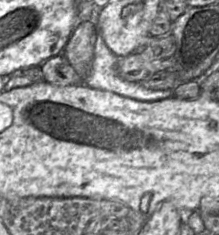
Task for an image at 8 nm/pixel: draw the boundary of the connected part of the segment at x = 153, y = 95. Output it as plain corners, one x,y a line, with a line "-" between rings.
102,35
96,36
91,69
84,84
93,89
114,92
139,101
154,102
174,96
174,90
150,90
140,82
130,82
118,73
118,57
106,45

